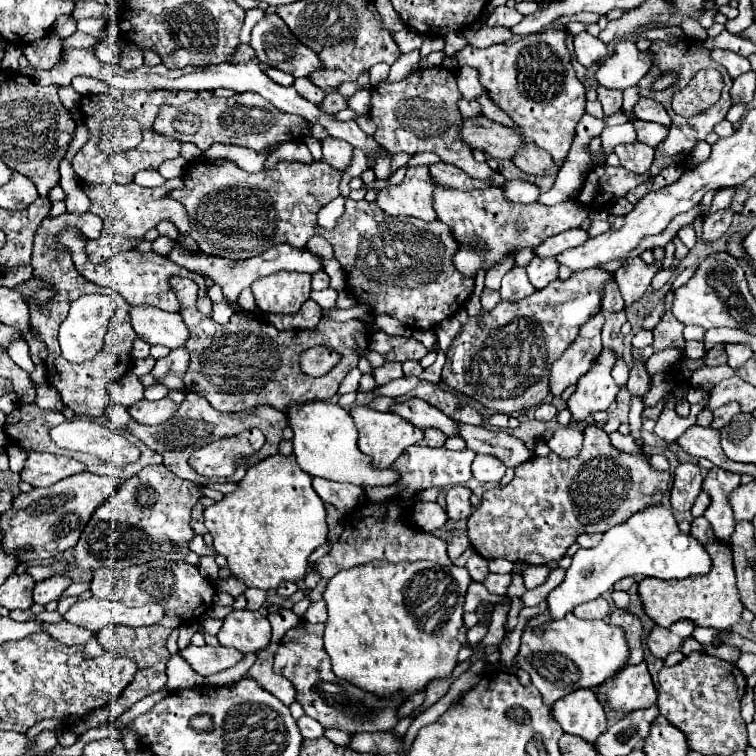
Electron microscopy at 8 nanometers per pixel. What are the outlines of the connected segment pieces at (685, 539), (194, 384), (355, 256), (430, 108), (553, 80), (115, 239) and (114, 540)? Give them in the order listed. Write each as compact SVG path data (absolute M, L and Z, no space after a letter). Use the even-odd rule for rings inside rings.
M662 503L642 509L604 533L600 545L592 549L578 549L578 553L572 557L572 565L568 567L564 581L546 597L550 621L562 619L578 605L602 597L622 577L644 575L658 579L684 579L692 575L706 575L710 563L712 561L704 547L692 535L684 535L678 529L672 509L666 509Z
M172 277L170 287L180 301L180 315L190 331L190 337L184 343L186 351L190 353L190 367L186 371L184 383L188 391L206 397L212 407L222 413L238 413L260 405L272 405L278 411L286 411L290 401L312 403L334 397L340 381L350 369L358 365L358 343L354 335L368 335L368 327L358 319L344 323L322 319L314 329L278 331L272 323L264 323L258 317L234 313L228 325L220 325L196 309L198 292L194 281ZM234 335L236 341L228 341L228 337L234 339ZM314 345L332 347L342 355L338 365L322 377L310 377L300 369L300 353Z
M346 197L346 209L344 215L336 221L336 227L332 231L316 225L316 233L328 239L328 243L334 247L336 259L346 271L346 283L348 291L356 295L358 301L376 301L374 311L376 313L390 313L398 321L402 321L410 329L434 329L440 325L446 317L452 317L472 295L474 291L474 279L464 279L454 267L452 267L452 255L456 253L456 241L452 239L452 233L444 223L424 223L420 219L412 217L390 217L384 215L384 211L376 205L376 201L354 201Z
M434 67L418 69L400 83L380 83L370 91L370 117L376 123L374 139L392 153L422 153L434 151L444 163L452 163L474 179L488 179L492 185L502 187L506 179L492 171L488 165L478 163L472 157L472 147L462 139L462 115L458 111L458 101L462 99L454 71Z
M568 23L566 29L546 29L514 43L490 45L484 49L466 45L450 55L450 59L456 59L458 67L468 65L478 69L480 83L490 99L508 113L528 139L548 151L560 167L574 141L574 129L586 113L586 89L574 73L572 55L566 47L566 39L580 31L586 31L586 23Z
M166 181L160 187L140 187L136 183L126 183L126 185L96 185L96 183L84 183L82 191L90 197L92 207L90 211L94 215L98 215L104 221L104 231L100 235L100 239L88 241L86 251L90 255L90 259L94 263L102 263L106 259L110 259L112 255L120 253L120 251L130 251L136 247L136 241L142 239L146 235L146 231L150 231L152 227L156 227L162 219L172 221L180 235L190 235L190 221L188 221L188 213L186 207L180 201L162 197L166 191L170 191L172 185L170 181Z
M166 465L144 467L134 477L122 481L116 493L100 503L84 527L74 547L74 563L82 569L124 569L152 559L184 559L196 535L190 527L192 507L204 497L202 485L180 479Z

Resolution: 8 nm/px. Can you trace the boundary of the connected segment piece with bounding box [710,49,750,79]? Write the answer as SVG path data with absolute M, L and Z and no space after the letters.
M726 49L710 51L710 59L714 59L720 65L724 65L732 79L736 79L738 75L742 75L742 73L746 73L750 69L750 63L748 63L746 57L734 53L734 51L726 51Z

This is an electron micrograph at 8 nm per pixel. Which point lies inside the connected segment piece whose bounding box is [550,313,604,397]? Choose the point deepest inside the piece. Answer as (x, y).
(576, 361)

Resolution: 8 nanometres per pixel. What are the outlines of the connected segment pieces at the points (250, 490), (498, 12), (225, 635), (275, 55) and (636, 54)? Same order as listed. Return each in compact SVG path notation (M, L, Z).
M272 455L246 471L234 493L204 511L216 553L226 557L232 575L246 587L270 591L282 581L298 583L306 577L310 553L328 537L326 505L310 481L294 455Z
M502 5L502 7L496 7L496 9L492 11L492 15L488 17L486 25L490 25L490 27L494 27L494 25L514 27L514 25L518 25L520 21L522 21L522 15L520 15L516 9L510 9L510 7Z
M232 611L218 631L220 645L234 647L242 653L254 653L270 643L270 621L260 611Z
M270 13L266 15L254 29L252 29L252 41L250 45L256 51L256 57L260 61L264 61L268 67L276 67L282 69L286 73L290 73L292 77L310 77L314 71L318 71L322 67L320 57L316 51L312 51L310 47L306 47L304 43L300 43L292 31L288 31L288 25L276 15Z
M624 39L616 45L614 55L600 65L596 79L608 89L626 89L636 85L650 71L652 63L650 51L640 51L632 39Z

